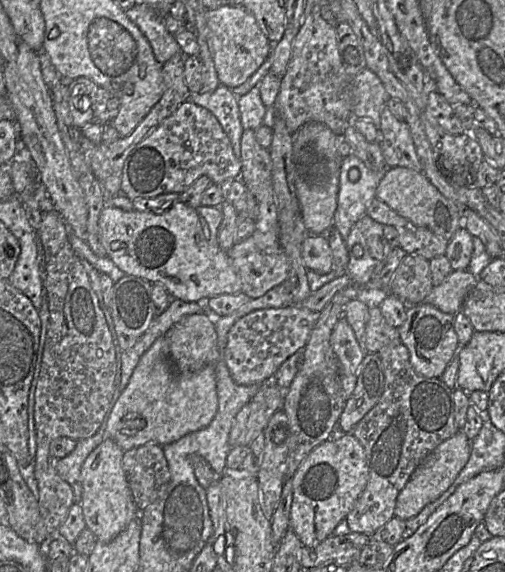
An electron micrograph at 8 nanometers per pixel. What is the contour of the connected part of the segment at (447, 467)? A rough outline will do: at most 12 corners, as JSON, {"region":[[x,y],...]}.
{"region":[[463,432],[438,445],[400,491],[405,521],[438,499],[467,464]]}

